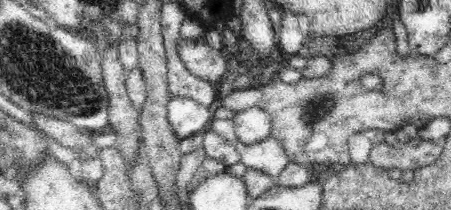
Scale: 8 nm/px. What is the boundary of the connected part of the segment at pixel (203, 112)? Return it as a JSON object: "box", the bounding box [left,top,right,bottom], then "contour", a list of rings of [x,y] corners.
{"box":[166,97,213,141],"contour":[[[170,97],[166,107],[168,121],[179,141],[203,132],[208,128],[209,120],[213,119],[208,107],[193,99]]]}

